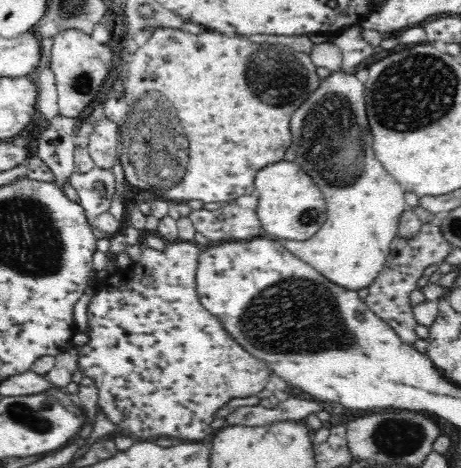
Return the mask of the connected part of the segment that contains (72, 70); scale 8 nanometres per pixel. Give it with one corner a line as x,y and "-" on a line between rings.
70,28
57,32
51,50
51,69
55,72
59,93
59,116
68,116
80,122
85,108
101,92
109,72
113,70
115,52
111,46
100,44
93,36
79,29

